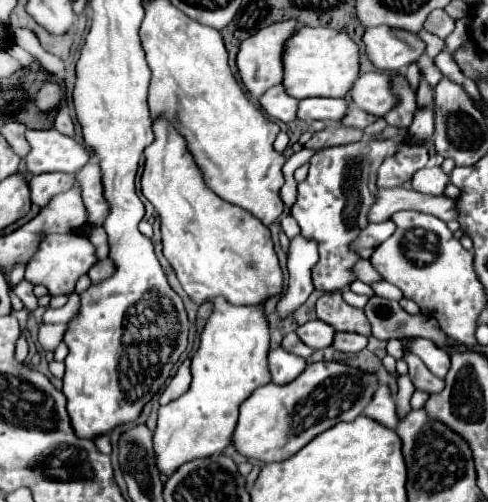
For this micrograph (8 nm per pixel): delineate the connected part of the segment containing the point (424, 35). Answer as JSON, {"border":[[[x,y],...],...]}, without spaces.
{"border":[[[424,29],[419,31],[417,35],[426,43],[425,53],[432,59],[445,47],[444,40],[438,38],[434,34],[427,32]]]}

